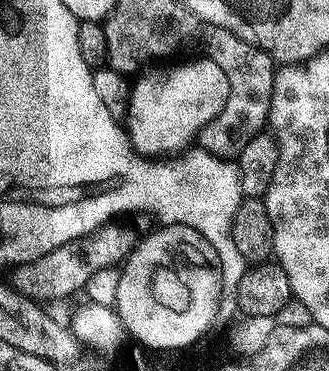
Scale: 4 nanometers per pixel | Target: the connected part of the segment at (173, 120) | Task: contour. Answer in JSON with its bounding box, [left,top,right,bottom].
[129,57,229,157]

